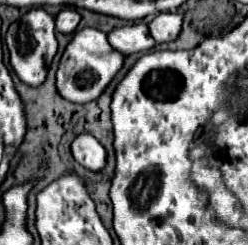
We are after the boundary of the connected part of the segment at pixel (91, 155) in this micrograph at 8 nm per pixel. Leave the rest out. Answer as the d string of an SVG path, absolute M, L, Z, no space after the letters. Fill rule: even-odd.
M77 135L71 143L71 153L73 153L75 161L81 163L85 169L99 171L105 167L107 153L93 135Z

